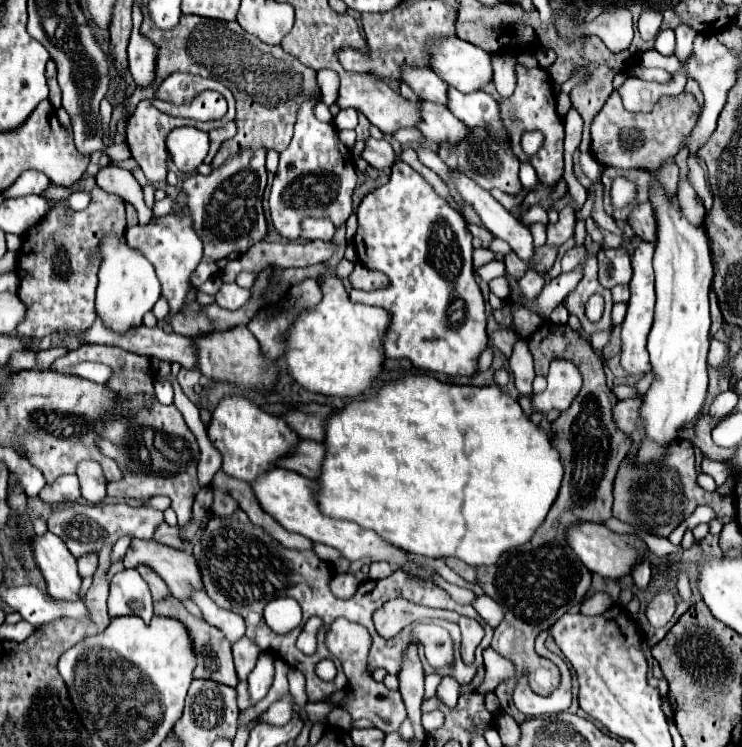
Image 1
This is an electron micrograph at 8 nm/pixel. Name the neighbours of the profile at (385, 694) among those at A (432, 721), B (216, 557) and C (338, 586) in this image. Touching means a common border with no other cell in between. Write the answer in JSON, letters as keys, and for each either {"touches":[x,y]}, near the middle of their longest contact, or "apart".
{"A":"apart","B":{"touches":[366,629]},"C":"apart"}

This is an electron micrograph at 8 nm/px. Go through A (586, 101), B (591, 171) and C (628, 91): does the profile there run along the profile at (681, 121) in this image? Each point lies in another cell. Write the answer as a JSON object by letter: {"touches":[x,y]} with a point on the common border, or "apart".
{"A":{"touches":[590,132]},"B":{"touches":[596,158]},"C":{"touches":[643,111]}}

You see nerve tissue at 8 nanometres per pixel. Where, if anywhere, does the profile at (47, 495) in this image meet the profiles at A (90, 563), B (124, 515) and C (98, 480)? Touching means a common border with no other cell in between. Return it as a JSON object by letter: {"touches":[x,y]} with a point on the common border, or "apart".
{"A":"apart","B":{"touches":[68,503]},"C":{"touches":[79,486]}}

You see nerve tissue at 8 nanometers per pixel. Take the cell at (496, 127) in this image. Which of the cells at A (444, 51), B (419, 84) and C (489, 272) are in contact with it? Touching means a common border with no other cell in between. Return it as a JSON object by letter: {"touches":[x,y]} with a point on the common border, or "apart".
{"A":{"touches":[464,92]},"B":{"touches":[446,96]},"C":"apart"}

